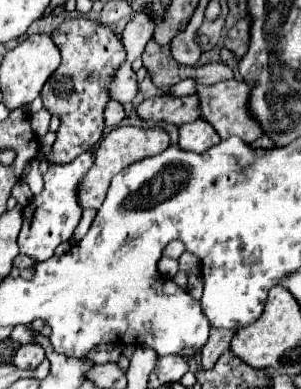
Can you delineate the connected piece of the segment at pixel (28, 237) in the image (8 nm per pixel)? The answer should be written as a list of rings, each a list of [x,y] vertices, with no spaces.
[[[95,151],[83,153],[67,165],[47,161],[47,173],[43,175],[43,179],[45,179],[43,193],[33,197],[31,203],[23,209],[25,221],[23,221],[23,229],[19,233],[19,239],[17,239],[21,253],[25,253],[37,261],[45,261],[53,255],[55,247],[61,241],[71,239],[71,235],[73,235],[73,231],[81,219],[79,185],[81,185],[83,177],[87,175],[87,171],[93,167],[93,163],[95,163]]]

